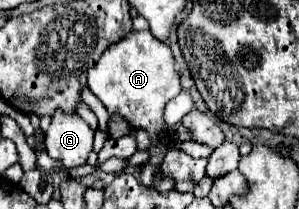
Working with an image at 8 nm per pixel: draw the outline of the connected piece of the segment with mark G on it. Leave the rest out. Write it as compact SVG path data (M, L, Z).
M56 109L50 129L44 133L44 141L48 155L72 169L86 163L92 151L94 131L80 115Z

